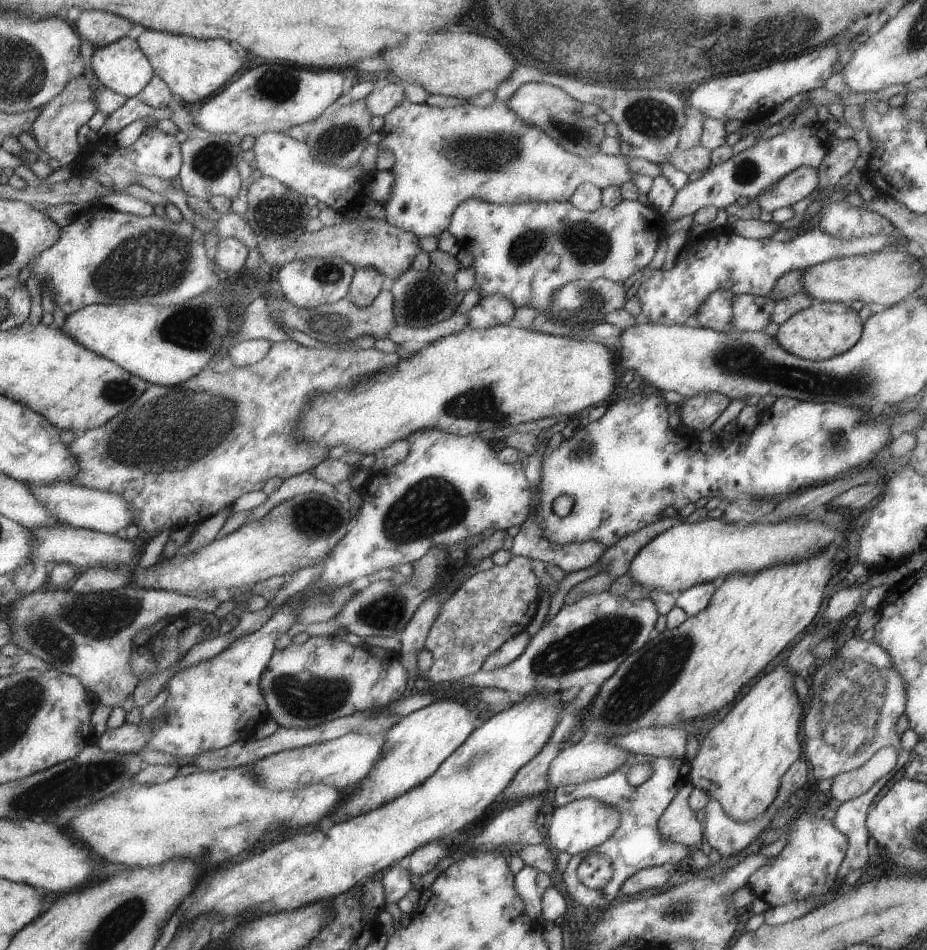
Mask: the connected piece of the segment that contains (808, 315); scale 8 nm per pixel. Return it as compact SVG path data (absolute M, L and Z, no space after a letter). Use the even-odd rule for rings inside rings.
M811 300L809 308L794 314L780 324L775 337L783 350L808 361L829 360L853 348L863 334L862 320L858 312L846 303Z

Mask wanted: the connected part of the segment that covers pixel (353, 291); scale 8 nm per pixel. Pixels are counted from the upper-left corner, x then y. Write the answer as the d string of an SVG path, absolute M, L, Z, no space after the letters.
M358 267L353 275L346 299L359 308L371 306L380 295L385 280L386 277L374 268Z

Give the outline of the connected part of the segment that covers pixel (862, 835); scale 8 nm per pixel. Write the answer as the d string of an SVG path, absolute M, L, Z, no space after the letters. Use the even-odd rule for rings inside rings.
M894 772L886 774L865 794L844 802L835 814L832 820L833 824L843 833L848 840L848 851L846 852L841 868L837 873L837 884L832 888L836 892L844 887L844 878L853 869L864 868L868 864L870 854L868 854L868 845L871 844L871 837L867 828L868 810L874 802L877 794L889 784L893 778Z

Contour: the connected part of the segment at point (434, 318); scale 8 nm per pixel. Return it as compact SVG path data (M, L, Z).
M411 267L394 282L391 292L396 323L410 327L426 327L450 319L464 296L464 292L456 291L454 276L446 275L436 267L428 271L416 271Z

